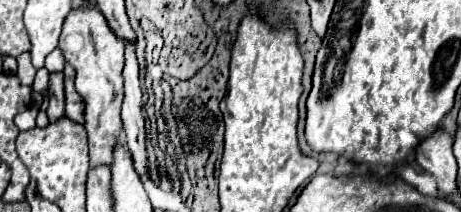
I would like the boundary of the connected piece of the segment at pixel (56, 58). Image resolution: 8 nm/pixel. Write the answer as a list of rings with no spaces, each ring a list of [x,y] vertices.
[[[59,49],[51,51],[51,53],[47,55],[47,59],[45,59],[45,67],[47,67],[47,71],[61,71],[63,65],[65,65],[65,59],[63,59],[63,55],[61,55]]]

